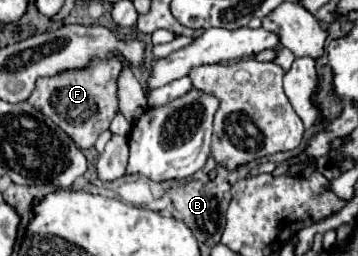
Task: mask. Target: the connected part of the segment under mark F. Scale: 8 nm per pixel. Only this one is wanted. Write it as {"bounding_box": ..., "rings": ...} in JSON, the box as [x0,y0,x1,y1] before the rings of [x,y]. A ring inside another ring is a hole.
{"bounding_box":[29,59,123,149],"rings":[[[119,59],[95,61],[83,71],[63,71],[51,79],[39,79],[29,103],[51,117],[71,139],[75,139],[79,149],[89,149],[95,145],[97,137],[109,129],[111,119],[119,113],[117,99],[117,79],[123,69]]]}

